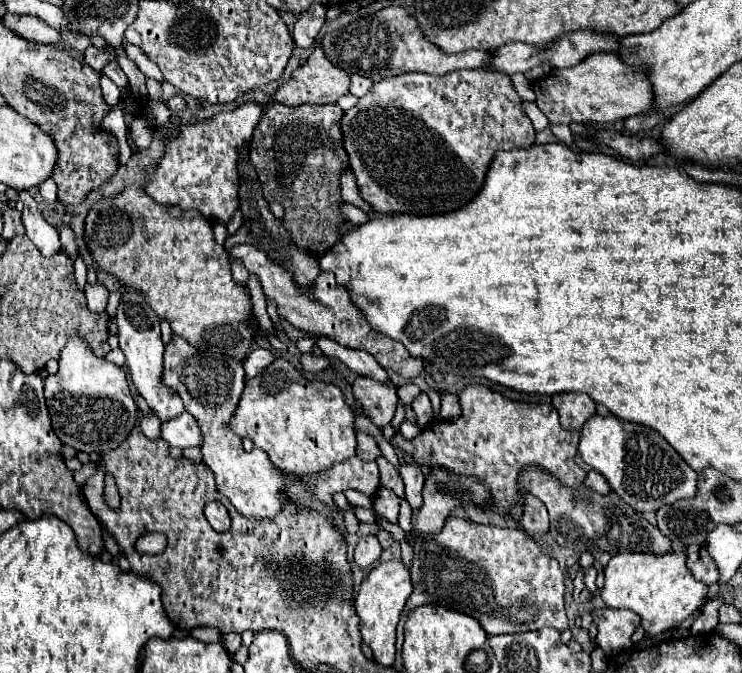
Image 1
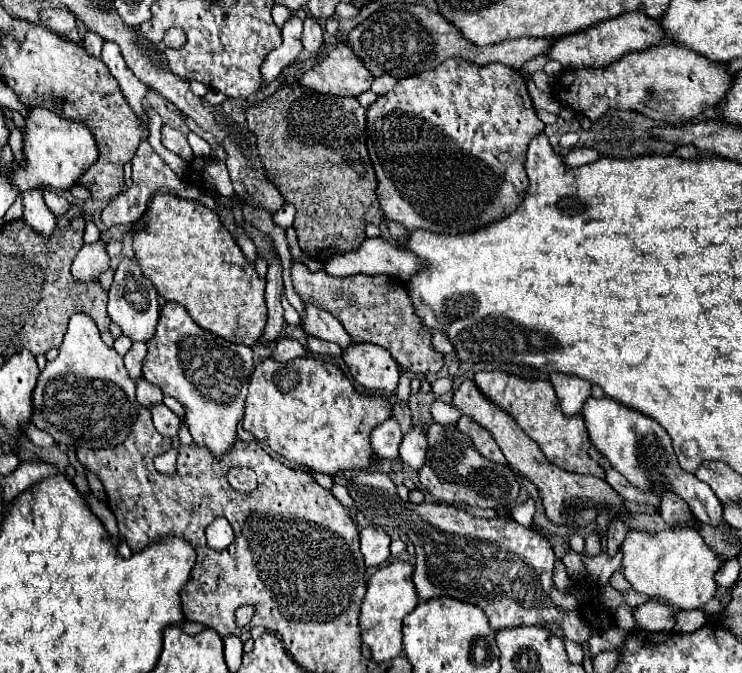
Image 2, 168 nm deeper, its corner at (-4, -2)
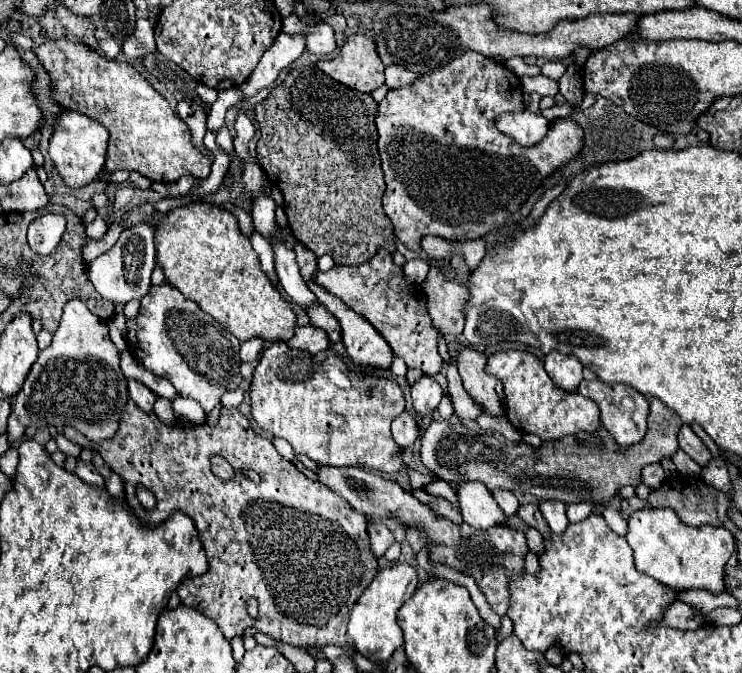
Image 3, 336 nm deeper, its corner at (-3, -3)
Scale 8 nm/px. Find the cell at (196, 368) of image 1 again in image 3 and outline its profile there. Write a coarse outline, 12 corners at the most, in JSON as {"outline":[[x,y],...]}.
{"outline":[[169,281],[127,347],[213,411],[241,383],[239,339]]}

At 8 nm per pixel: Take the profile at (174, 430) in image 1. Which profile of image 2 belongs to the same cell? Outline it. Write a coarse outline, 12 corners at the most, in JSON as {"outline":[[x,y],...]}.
{"outline":[[164,404],[152,408],[156,430],[176,438],[182,418]]}

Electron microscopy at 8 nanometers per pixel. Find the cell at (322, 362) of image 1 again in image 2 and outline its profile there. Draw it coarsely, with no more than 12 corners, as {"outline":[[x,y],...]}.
{"outline":[[308,336],[308,348],[314,356],[342,356],[336,344],[324,344]]}

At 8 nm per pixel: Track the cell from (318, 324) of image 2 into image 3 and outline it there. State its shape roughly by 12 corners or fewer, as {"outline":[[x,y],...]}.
{"outline":[[275,233],[271,247],[281,287],[303,309],[317,301],[295,263]]}

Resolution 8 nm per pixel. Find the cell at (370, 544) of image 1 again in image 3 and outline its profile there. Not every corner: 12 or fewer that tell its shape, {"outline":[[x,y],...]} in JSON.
{"outline":[[381,523],[369,525],[375,557],[395,543],[393,533]]}

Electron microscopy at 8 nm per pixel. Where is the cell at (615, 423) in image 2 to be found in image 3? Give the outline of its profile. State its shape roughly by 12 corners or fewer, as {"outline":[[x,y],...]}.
{"outline":[[581,381],[623,447],[647,433],[647,399],[625,383]]}

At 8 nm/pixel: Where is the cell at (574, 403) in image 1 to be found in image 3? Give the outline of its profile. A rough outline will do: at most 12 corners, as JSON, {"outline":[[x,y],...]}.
{"outline":[[545,355],[545,371],[561,389],[575,391],[583,365],[575,355]]}

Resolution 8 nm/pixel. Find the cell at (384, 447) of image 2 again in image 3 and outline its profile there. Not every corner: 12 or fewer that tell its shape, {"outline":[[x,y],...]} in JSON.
{"outline":[[401,413],[391,431],[405,449],[419,437],[415,413]]}

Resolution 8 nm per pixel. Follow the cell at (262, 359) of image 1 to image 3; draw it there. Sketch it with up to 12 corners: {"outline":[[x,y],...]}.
{"outline":[[297,327],[287,341],[311,355],[329,349],[331,341],[323,329]]}

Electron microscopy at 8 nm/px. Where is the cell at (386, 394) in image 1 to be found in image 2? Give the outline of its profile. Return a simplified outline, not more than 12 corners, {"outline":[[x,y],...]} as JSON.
{"outline":[[354,344],[342,358],[366,390],[396,392],[400,368],[384,348]]}

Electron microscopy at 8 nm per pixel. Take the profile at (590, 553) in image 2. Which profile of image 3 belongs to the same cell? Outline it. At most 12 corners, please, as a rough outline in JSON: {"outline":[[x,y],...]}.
{"outline":[[593,503],[567,505],[567,517],[571,523],[579,523],[589,517]]}

